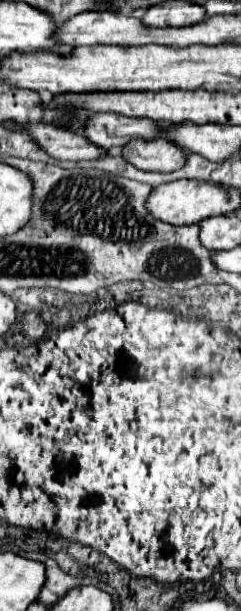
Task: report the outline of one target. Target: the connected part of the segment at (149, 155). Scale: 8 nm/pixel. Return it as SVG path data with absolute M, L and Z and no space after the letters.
M135 139L123 147L123 159L141 171L175 171L183 167L183 149L167 145L163 139Z

